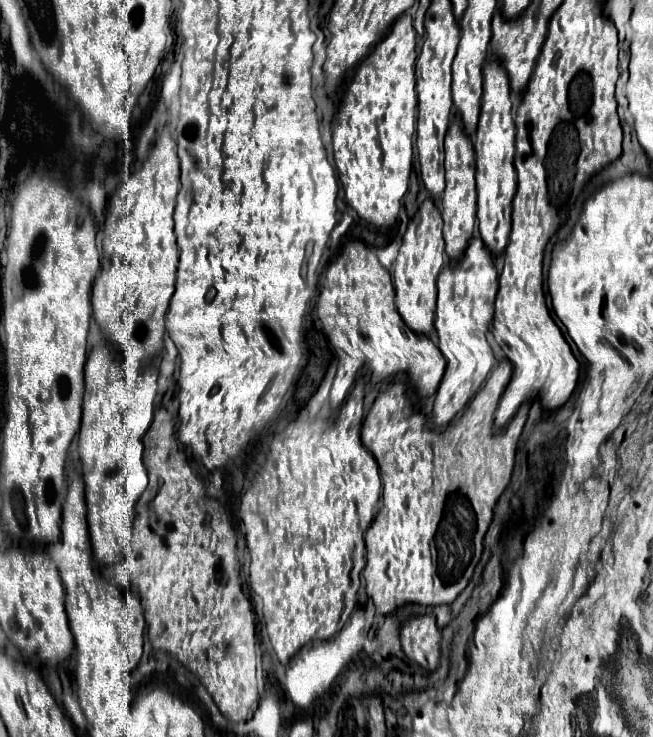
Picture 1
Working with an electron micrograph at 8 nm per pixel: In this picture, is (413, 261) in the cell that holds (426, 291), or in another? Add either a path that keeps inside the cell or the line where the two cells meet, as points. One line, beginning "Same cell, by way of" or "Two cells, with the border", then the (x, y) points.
Same cell, by way of (416, 275)

